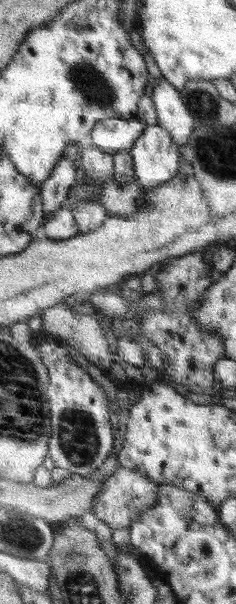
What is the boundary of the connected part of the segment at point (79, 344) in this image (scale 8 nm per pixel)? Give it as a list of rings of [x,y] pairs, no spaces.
[[[65,301],[46,308],[40,315],[43,320],[41,329],[48,334],[61,336],[70,351],[83,354],[97,368],[111,368],[114,360],[109,342],[105,339],[101,325],[93,317],[75,313]]]

